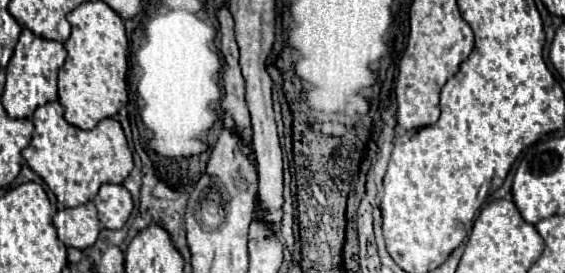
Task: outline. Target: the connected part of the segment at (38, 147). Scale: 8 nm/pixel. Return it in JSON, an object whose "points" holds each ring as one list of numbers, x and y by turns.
{"points":[[51,101,43,107,37,107,33,115,33,125,35,133,31,143,23,149,23,157,27,165,55,193,61,207,79,207,93,201,101,185,119,185,133,169,131,149,121,125,115,119,103,119,97,123,95,129,83,131,63,119,63,109,59,101]]}

